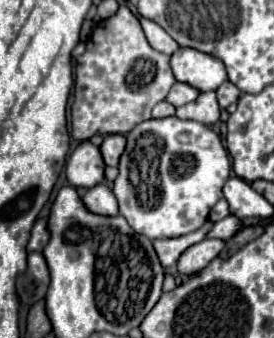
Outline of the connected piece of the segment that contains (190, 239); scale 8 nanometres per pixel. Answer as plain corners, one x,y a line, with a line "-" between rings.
206,221
204,227
200,227
198,231
192,231
188,235
182,237
170,237
170,239
154,239
154,249
158,253
158,259
162,263
162,267
170,267
178,261
178,257
194,243
202,241
206,235
206,227
210,227
210,221

